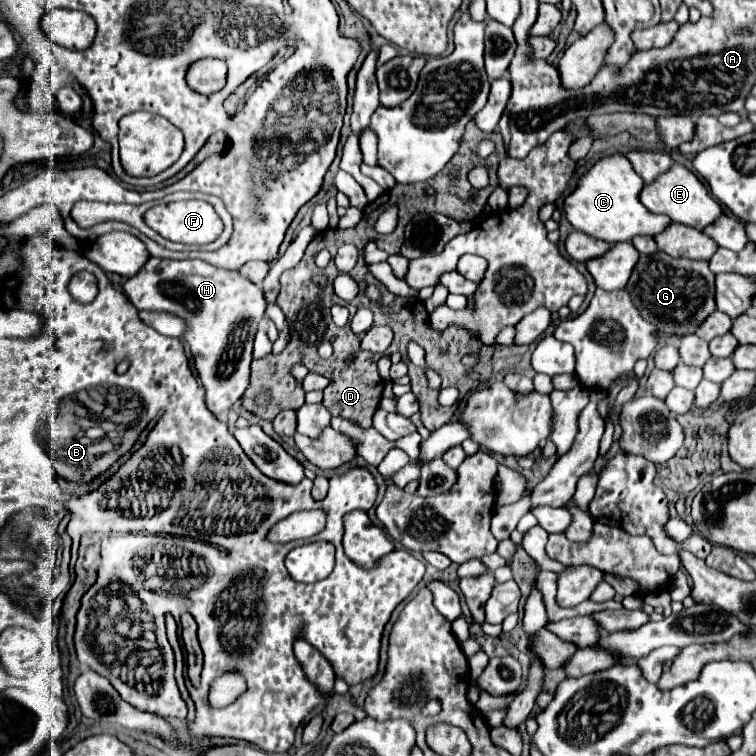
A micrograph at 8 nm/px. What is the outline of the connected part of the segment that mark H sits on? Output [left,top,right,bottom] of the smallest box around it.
[123,257,265,415]

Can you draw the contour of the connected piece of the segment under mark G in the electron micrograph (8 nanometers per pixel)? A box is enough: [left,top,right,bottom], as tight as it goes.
[627,251,715,337]

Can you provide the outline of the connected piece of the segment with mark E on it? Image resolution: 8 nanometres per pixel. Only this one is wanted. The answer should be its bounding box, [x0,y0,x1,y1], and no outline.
[641,165,723,231]

